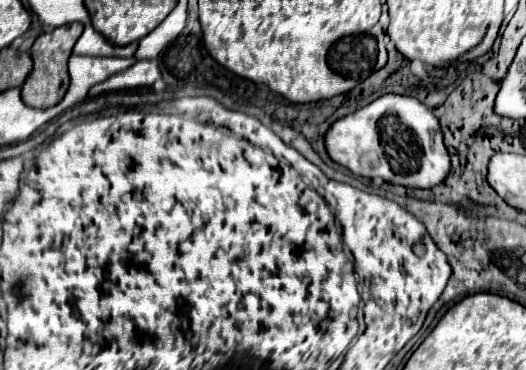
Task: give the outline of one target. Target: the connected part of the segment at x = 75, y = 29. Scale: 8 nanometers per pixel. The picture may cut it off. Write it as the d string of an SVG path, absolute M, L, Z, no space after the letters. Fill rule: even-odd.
M79 22L65 24L59 28L53 28L45 34L41 34L33 46L31 46L31 58L33 58L33 70L27 76L25 84L21 86L21 98L31 108L49 108L59 104L59 100L65 96L69 88L69 74L67 74L67 58L71 56L73 44L81 36L83 26Z

